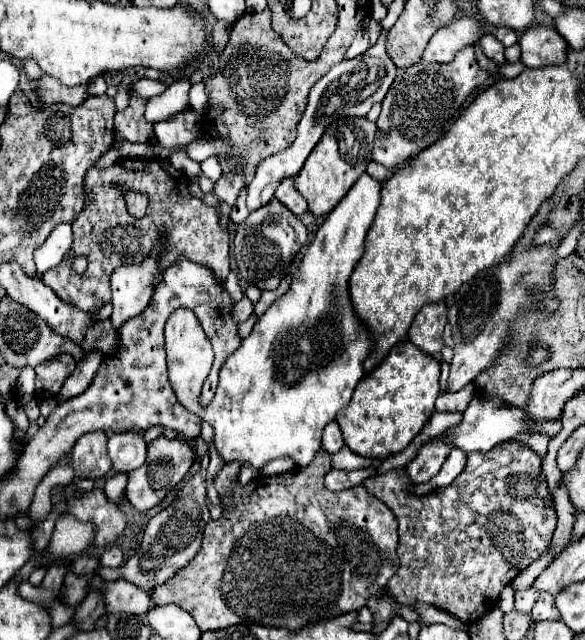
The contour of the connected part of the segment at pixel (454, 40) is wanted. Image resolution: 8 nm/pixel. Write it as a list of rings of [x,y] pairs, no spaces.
[[[463,17],[457,19],[441,29],[437,29],[437,33],[429,39],[427,49],[425,49],[425,57],[429,57],[431,63],[447,63],[453,61],[453,57],[467,45],[473,45],[475,41],[479,41],[481,37],[481,23],[471,19],[471,17]]]

